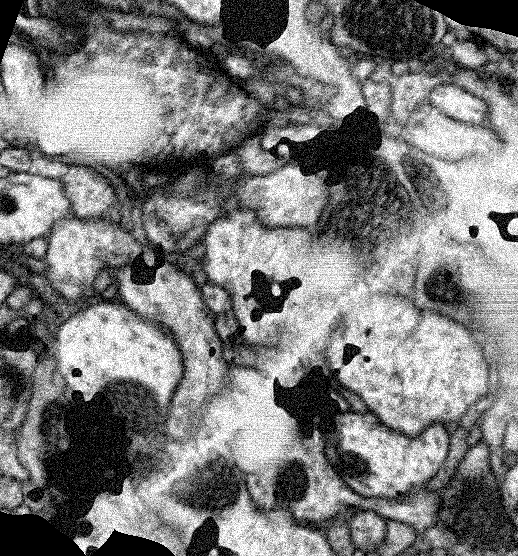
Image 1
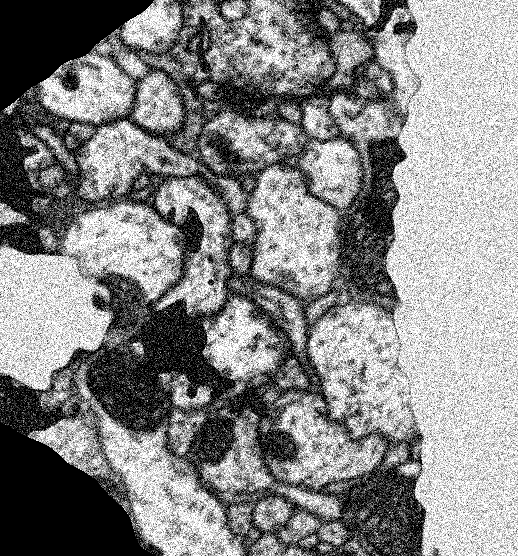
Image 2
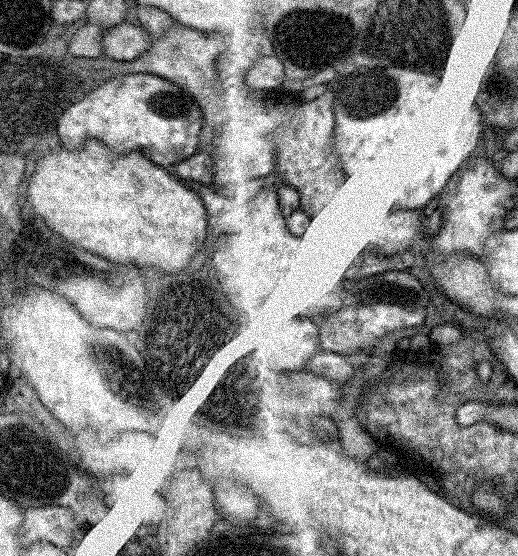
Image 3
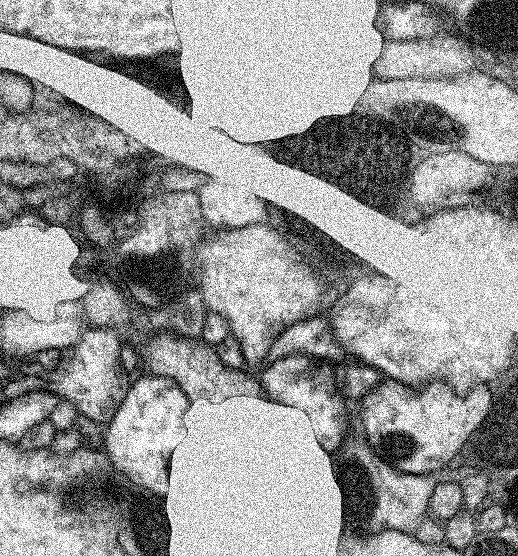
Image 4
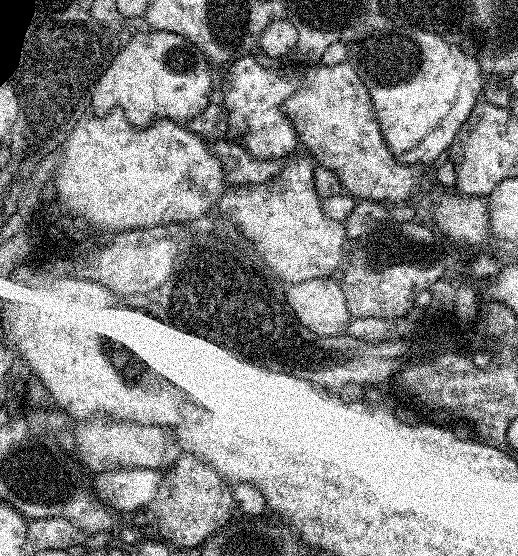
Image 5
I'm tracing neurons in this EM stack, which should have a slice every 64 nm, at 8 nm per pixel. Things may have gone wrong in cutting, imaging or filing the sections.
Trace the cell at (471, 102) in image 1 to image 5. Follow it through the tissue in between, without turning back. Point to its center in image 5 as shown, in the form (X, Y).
(129, 490)

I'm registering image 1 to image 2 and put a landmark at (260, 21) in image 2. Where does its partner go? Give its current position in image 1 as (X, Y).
(168, 92)

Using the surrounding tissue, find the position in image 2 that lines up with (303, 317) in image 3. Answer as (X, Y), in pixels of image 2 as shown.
(304, 179)

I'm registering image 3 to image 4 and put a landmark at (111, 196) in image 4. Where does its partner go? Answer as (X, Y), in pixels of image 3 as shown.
(424, 371)

